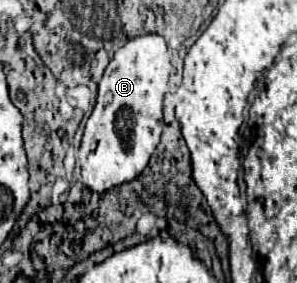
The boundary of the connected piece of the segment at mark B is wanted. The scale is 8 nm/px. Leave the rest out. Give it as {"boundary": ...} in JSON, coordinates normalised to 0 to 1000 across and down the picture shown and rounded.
{"boundary":[[[532,117],[438,138],[370,208],[330,293],[330,350],[296,413],[263,548],[276,640],[310,675],[350,682],[384,654],[444,640],[498,583],[545,477],[545,350],[566,322],[572,244],[559,145]]]}

